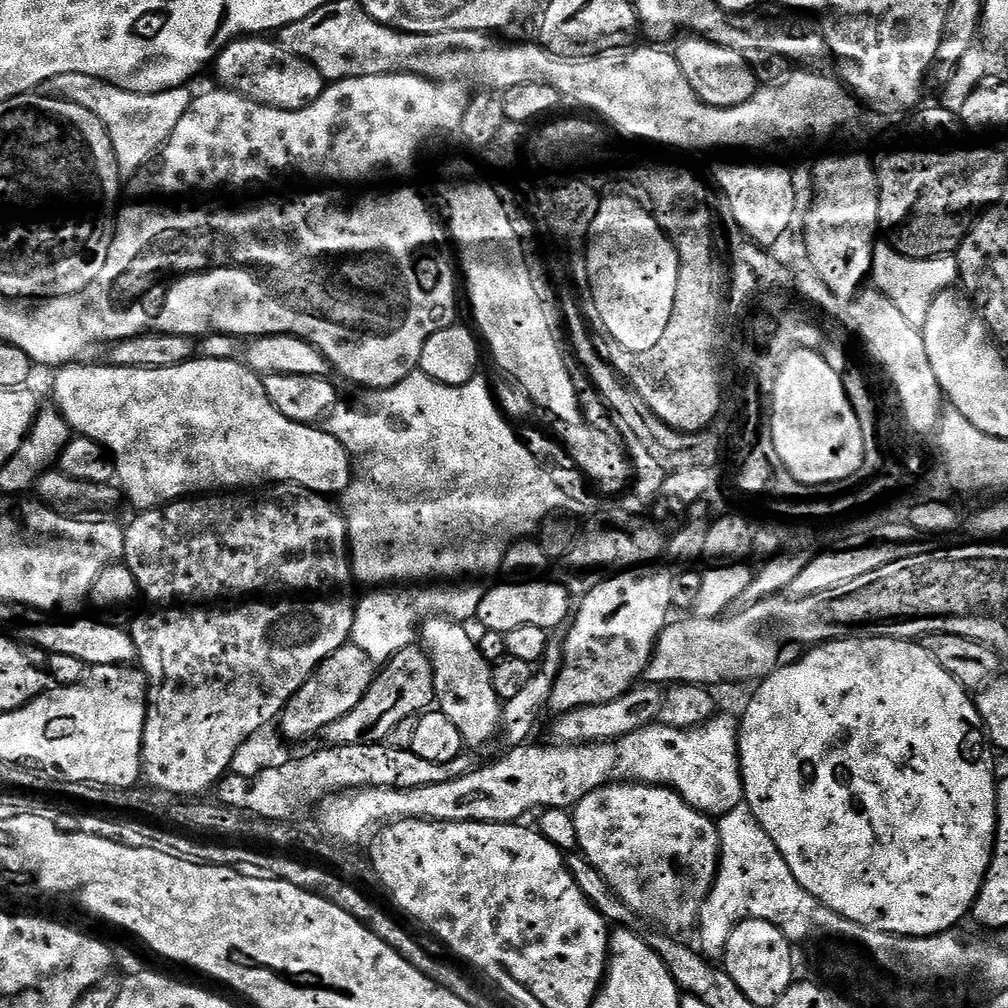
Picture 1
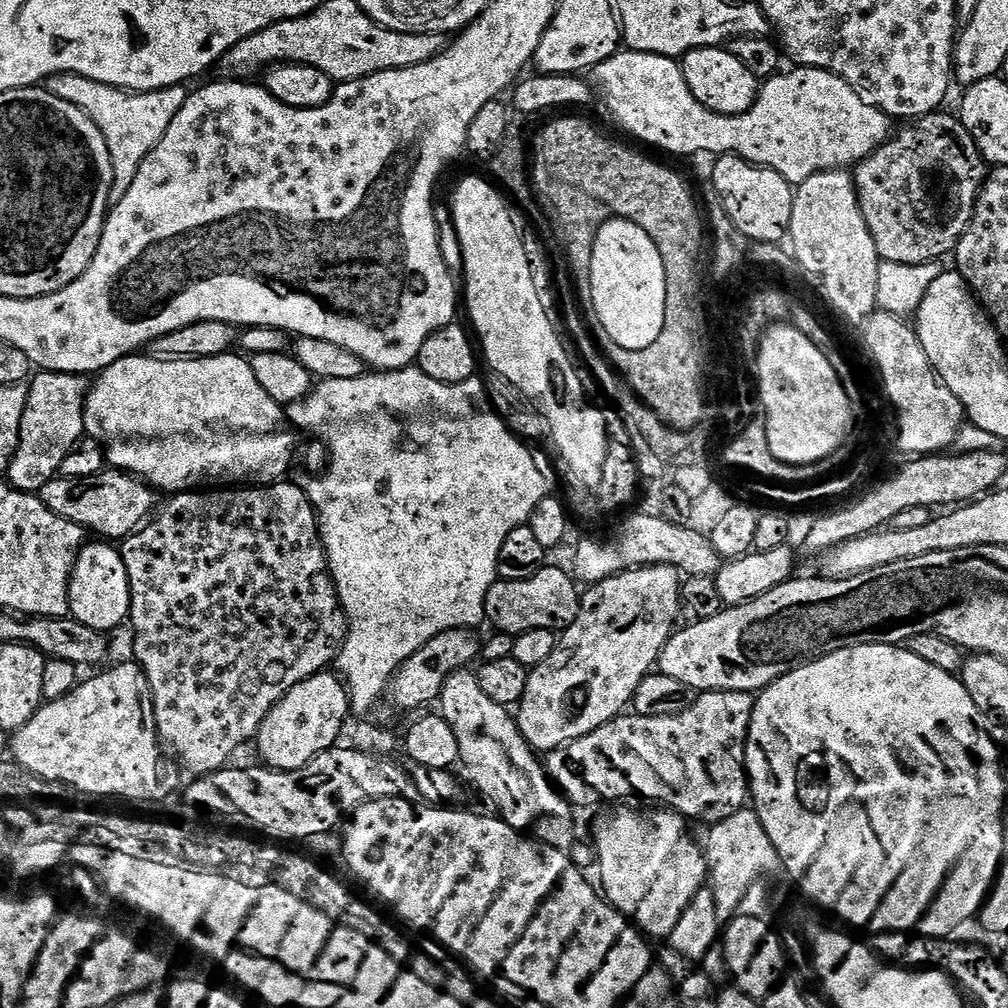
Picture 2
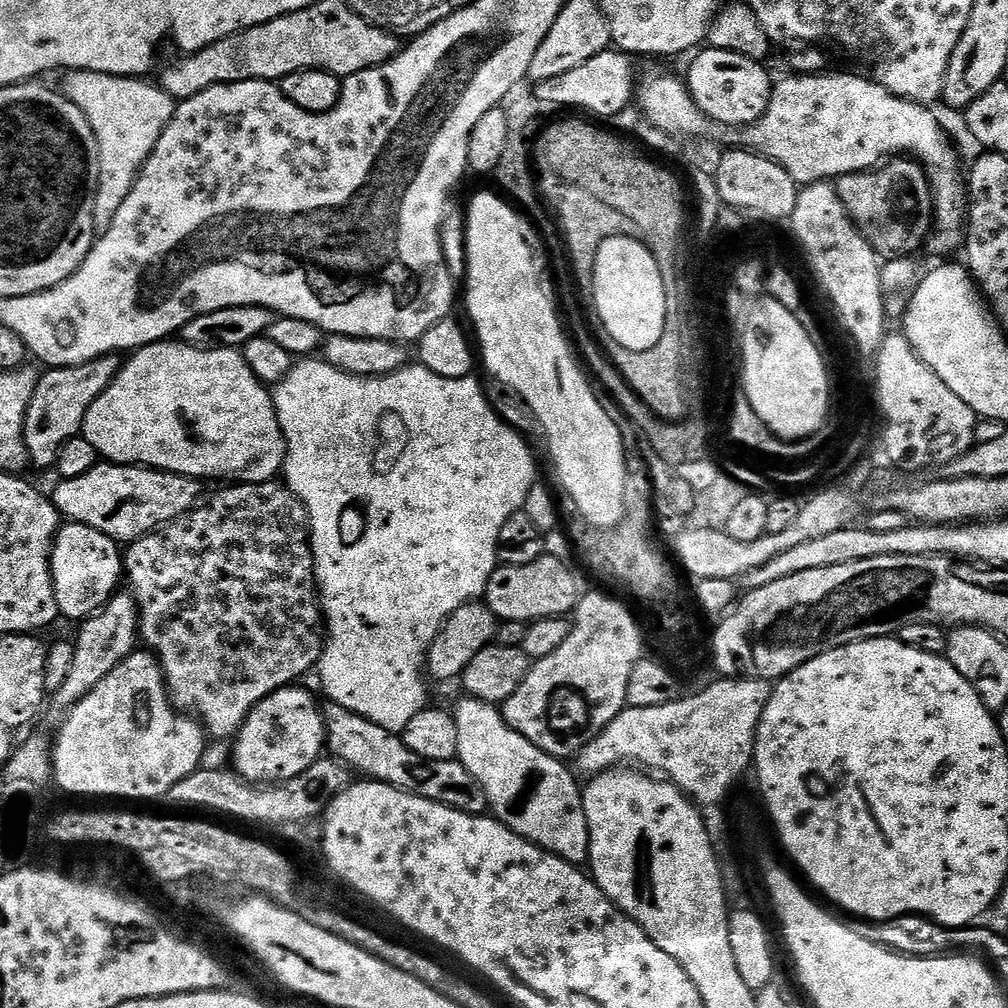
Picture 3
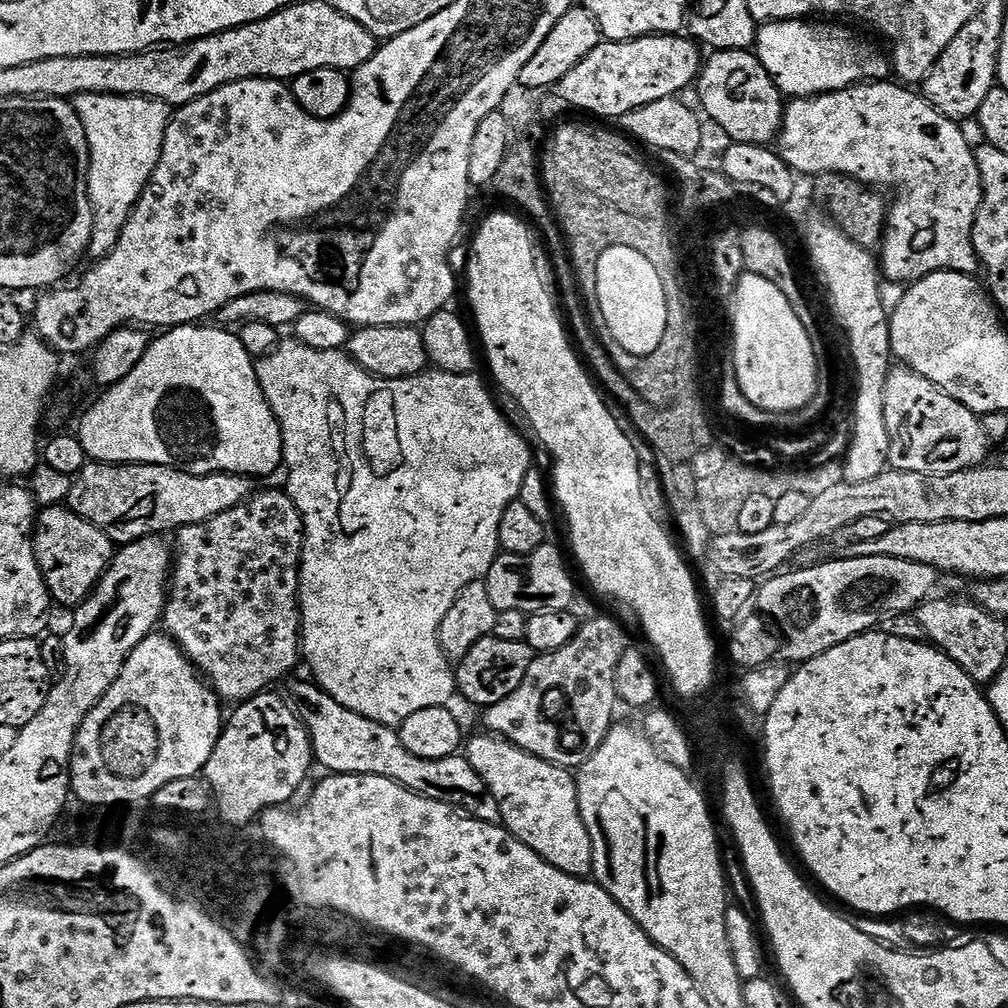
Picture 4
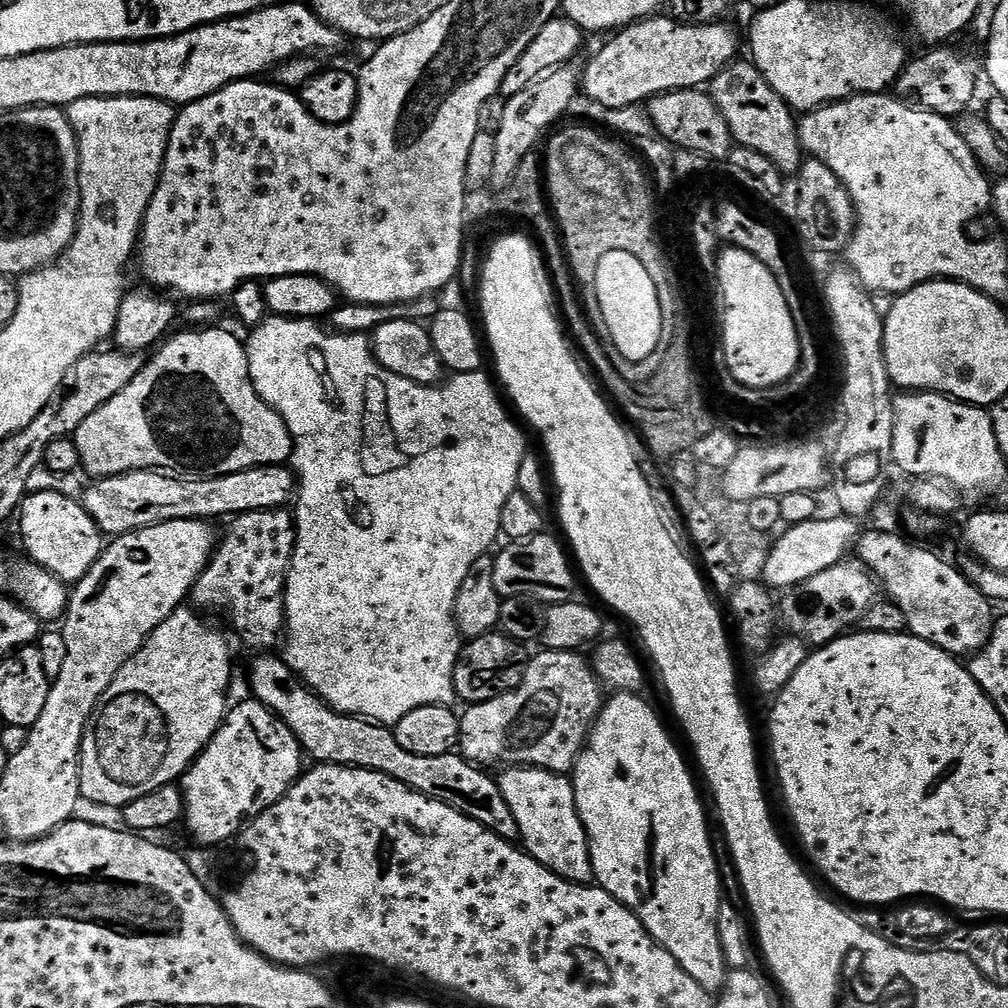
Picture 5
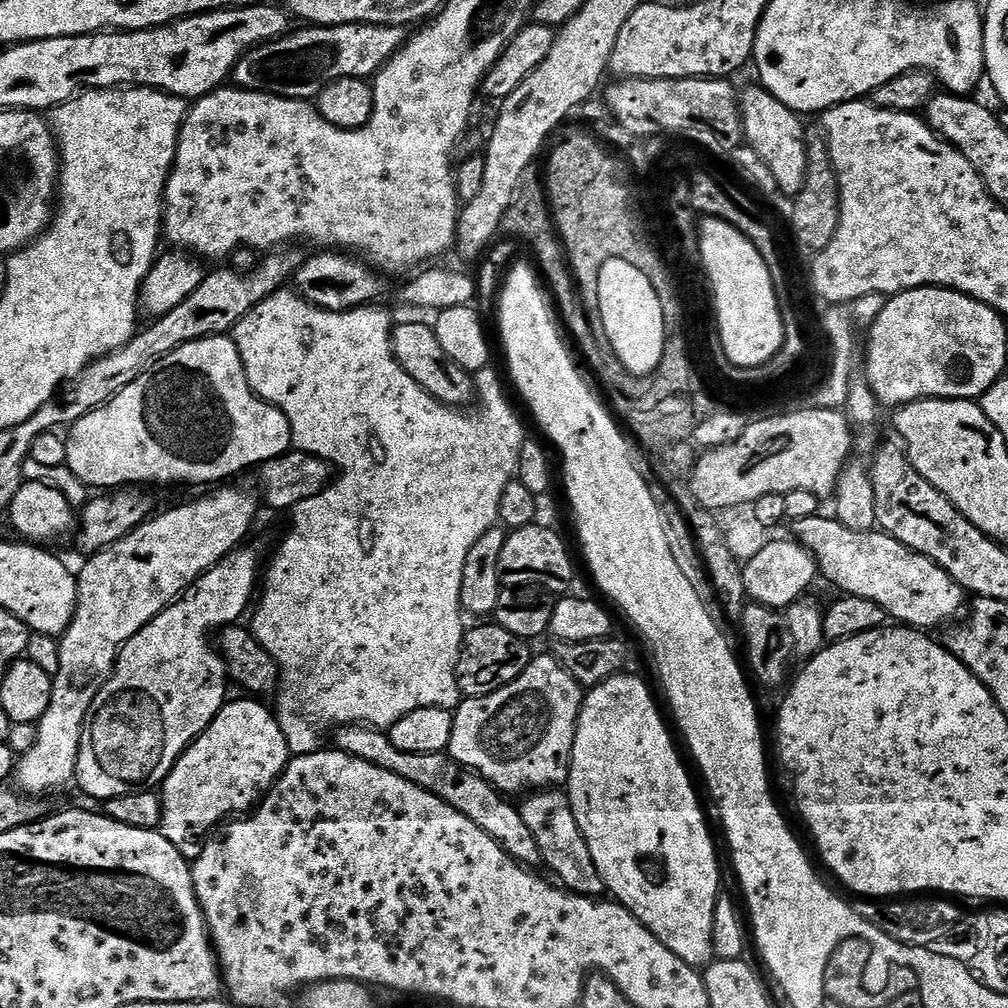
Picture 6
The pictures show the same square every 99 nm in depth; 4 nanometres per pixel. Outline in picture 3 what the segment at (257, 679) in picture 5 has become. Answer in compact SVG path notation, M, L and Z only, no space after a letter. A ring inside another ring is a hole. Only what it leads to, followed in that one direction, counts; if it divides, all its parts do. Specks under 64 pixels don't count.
M328 702L323 705L322 711L327 751L353 773L370 780L381 780L383 784L402 788L430 802L448 804L471 816L482 816L489 811L488 799L482 786L459 760L423 760L414 754L414 750L404 745L399 735L382 730L382 726L348 712L342 706Z

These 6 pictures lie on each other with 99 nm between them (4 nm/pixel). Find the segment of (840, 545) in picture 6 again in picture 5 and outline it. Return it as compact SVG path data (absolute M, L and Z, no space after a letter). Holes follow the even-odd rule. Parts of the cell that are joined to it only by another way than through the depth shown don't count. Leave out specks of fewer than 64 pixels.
M868 532L857 539L854 545L855 555L860 563L868 567L868 571L876 577L877 581L886 591L887 599L902 610L908 619L908 632L917 636L920 640L930 642L938 646L944 652L949 652L957 658L968 658L980 652L988 644L992 633L994 615L992 616L993 601L986 599L984 595L969 582L959 567L956 568L948 560L943 560L936 552L930 552L926 548L915 548L907 544L900 536L892 532Z

